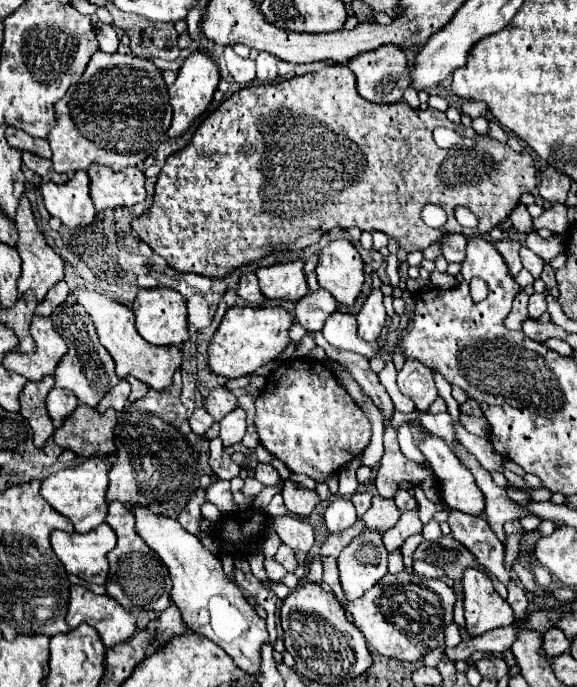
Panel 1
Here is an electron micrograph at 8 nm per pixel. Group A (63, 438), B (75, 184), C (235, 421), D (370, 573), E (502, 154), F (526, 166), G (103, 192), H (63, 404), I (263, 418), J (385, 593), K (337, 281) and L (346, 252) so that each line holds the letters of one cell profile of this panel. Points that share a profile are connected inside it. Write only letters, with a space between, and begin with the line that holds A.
A
B
C
D
E F
G
H
I
J
K L

